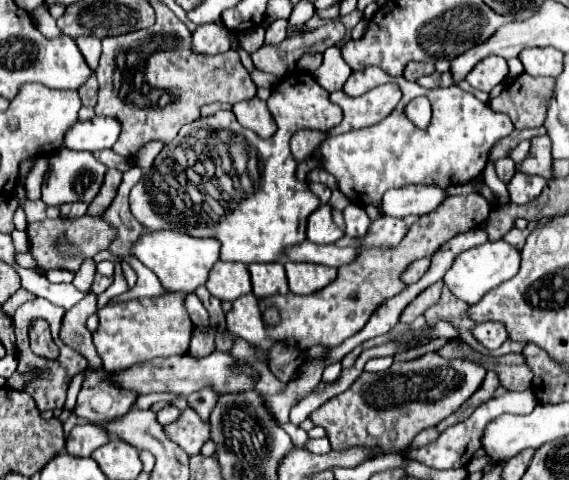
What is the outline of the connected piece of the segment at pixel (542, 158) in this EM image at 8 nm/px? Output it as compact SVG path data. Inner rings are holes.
M538 136L532 138L532 148L530 154L524 162L516 164L518 170L538 174L544 178L552 176L552 142L548 136Z

